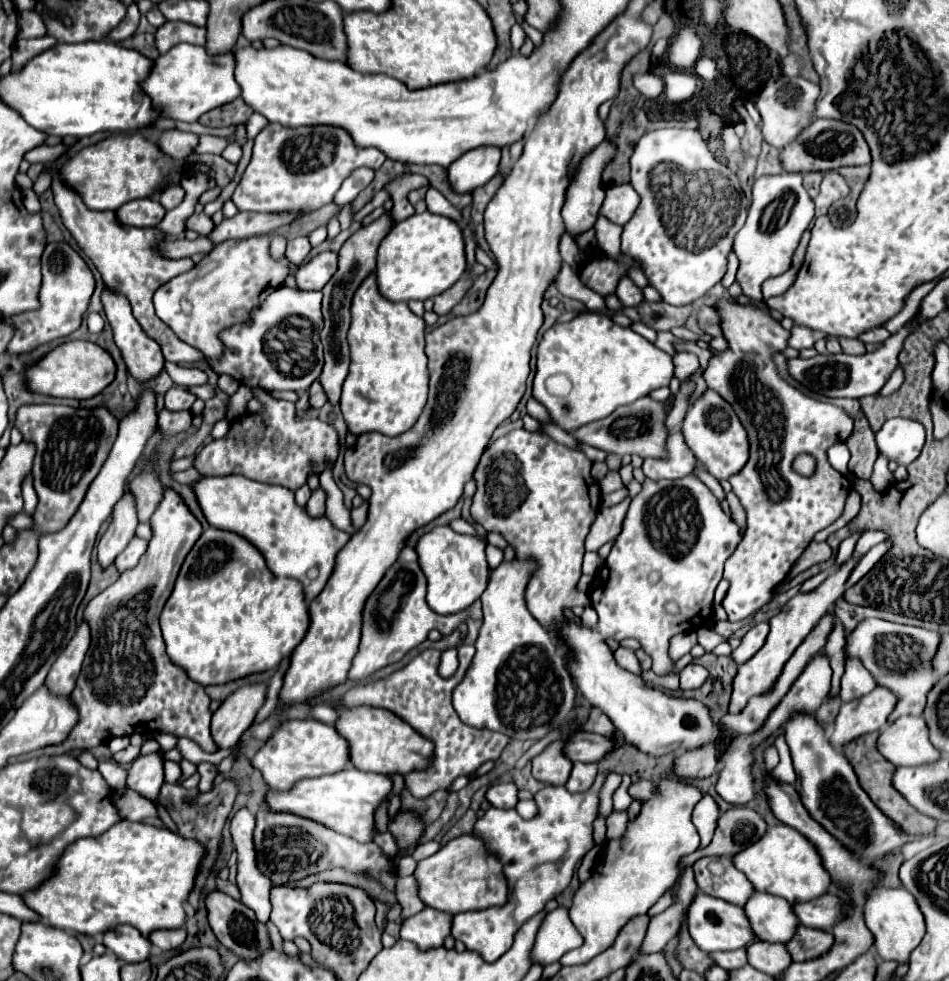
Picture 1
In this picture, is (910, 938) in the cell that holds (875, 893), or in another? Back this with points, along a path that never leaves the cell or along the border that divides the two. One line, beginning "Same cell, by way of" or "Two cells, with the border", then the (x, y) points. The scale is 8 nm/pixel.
Same cell, by way of (892, 916)

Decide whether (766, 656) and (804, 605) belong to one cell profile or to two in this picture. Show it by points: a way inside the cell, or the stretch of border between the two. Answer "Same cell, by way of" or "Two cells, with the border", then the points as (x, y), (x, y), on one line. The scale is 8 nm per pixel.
Same cell, by way of (788, 631)

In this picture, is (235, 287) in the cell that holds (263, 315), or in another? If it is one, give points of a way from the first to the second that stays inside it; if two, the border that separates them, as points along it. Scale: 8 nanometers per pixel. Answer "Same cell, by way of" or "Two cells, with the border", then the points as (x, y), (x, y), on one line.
Two cells, with the border (224, 332), (235, 325), (249, 324), (252, 321), (254, 310), (260, 304), (263, 304), (263, 301), (274, 290), (284, 285)

